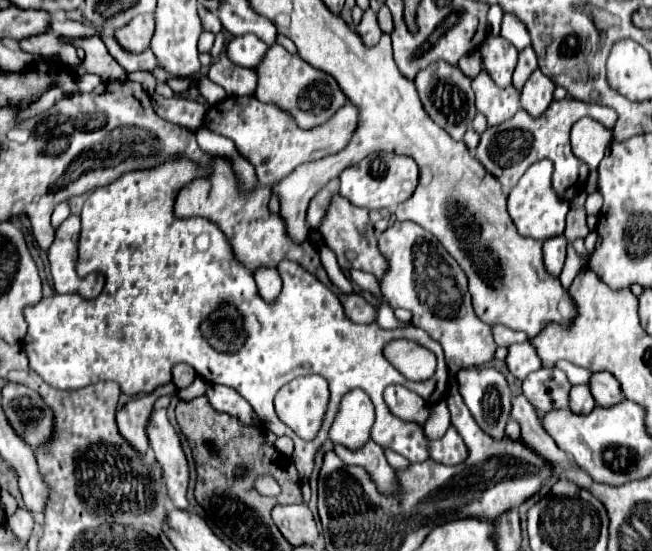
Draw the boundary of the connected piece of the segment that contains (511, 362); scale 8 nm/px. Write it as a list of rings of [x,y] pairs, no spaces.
[[[529,341],[511,345],[509,355],[507,355],[507,367],[517,379],[525,379],[525,375],[541,369],[541,359],[537,357],[537,351]]]

